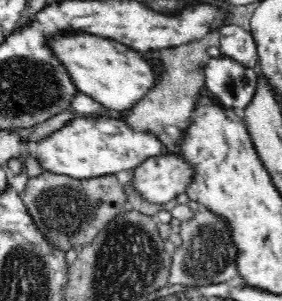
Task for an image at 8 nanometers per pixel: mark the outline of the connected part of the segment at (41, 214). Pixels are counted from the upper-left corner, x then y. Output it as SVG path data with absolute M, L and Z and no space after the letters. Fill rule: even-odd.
M46 170L38 176L29 177L24 191L19 194L47 241L64 251L72 245L90 243L96 233L122 211L128 199L124 186L114 175L76 179ZM98 201L101 201L99 206L96 205Z

